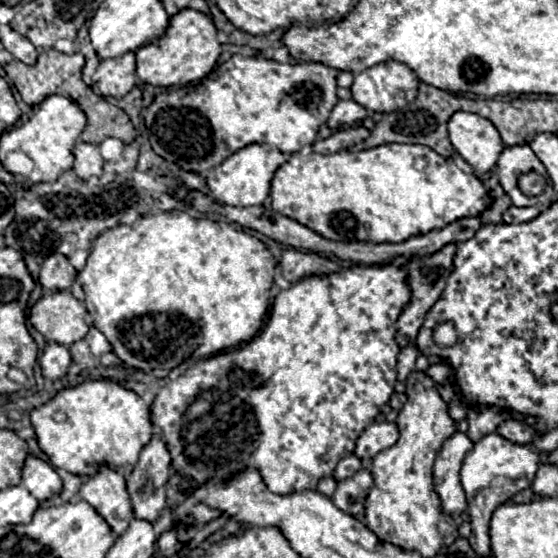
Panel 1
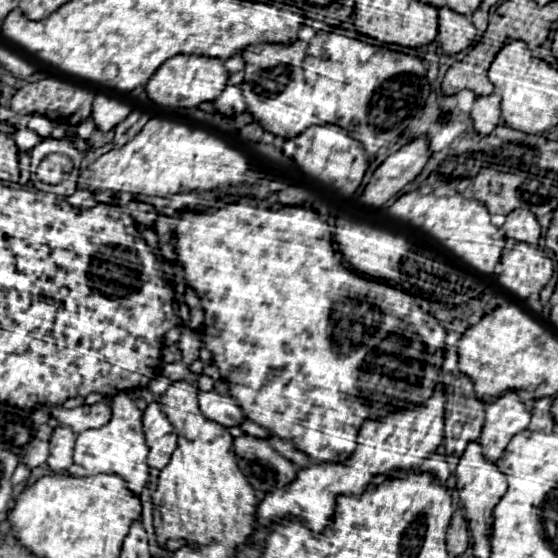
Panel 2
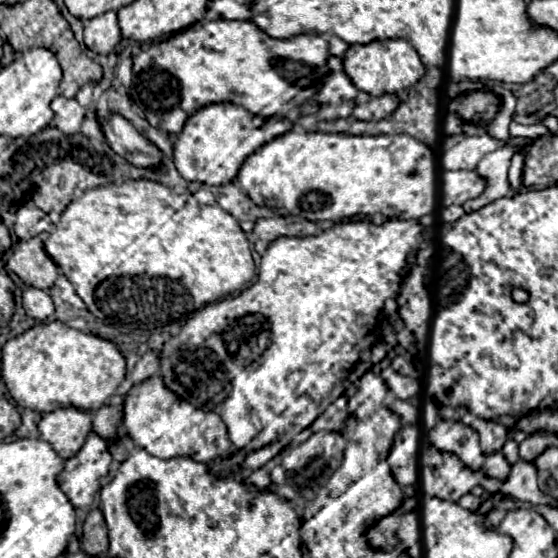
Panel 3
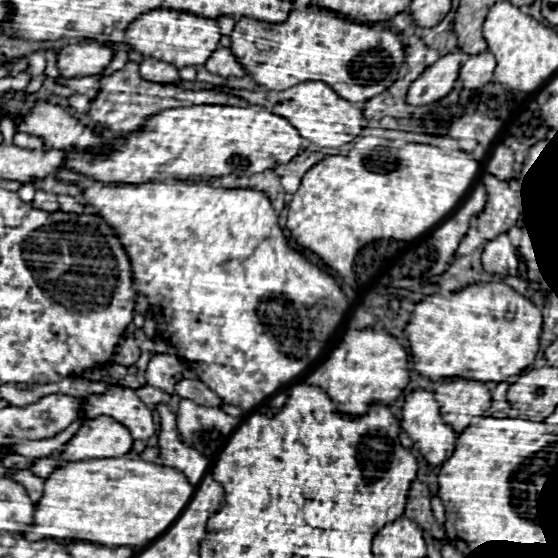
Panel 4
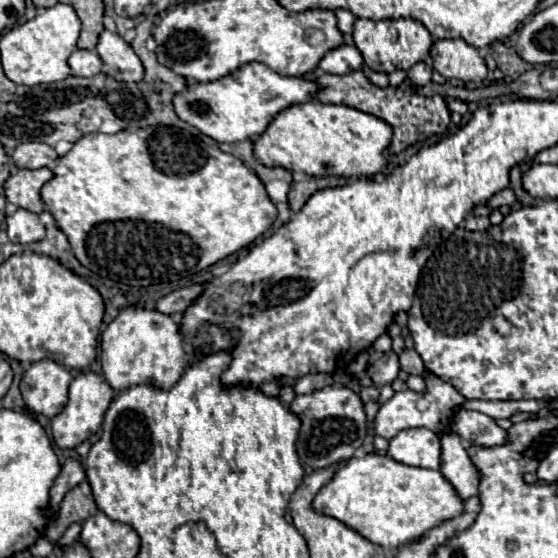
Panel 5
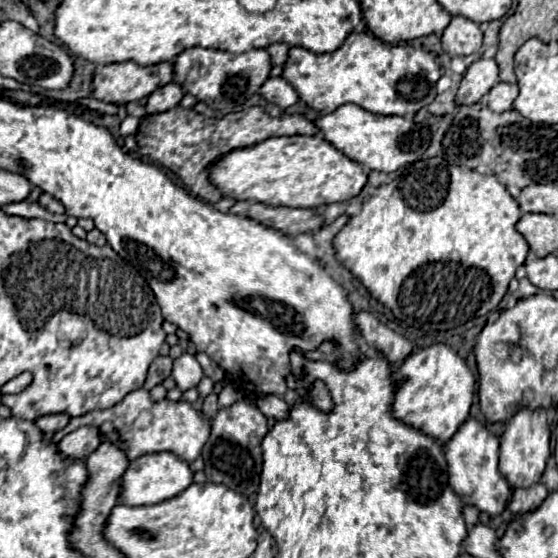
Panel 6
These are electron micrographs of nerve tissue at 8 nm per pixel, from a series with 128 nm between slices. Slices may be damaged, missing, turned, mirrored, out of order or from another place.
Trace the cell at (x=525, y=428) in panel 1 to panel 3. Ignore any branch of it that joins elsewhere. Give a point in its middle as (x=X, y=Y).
(x=447, y=436)

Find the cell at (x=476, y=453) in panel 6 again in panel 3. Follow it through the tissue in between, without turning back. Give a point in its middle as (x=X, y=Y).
(x=80, y=479)

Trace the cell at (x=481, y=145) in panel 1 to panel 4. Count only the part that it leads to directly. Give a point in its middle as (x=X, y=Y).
(x=86, y=59)

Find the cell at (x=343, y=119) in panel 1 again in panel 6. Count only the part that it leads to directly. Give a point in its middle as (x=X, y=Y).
(x=275, y=90)

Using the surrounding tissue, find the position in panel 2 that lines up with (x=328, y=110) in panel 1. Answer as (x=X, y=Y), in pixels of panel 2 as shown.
(x=245, y=95)

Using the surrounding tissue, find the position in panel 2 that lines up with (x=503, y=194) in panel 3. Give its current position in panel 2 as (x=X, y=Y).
(x=37, y=191)

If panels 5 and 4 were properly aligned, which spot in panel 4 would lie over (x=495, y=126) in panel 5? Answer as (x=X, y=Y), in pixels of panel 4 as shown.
(x=44, y=110)

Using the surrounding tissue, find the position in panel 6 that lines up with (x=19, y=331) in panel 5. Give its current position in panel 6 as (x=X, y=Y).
(x=552, y=379)

